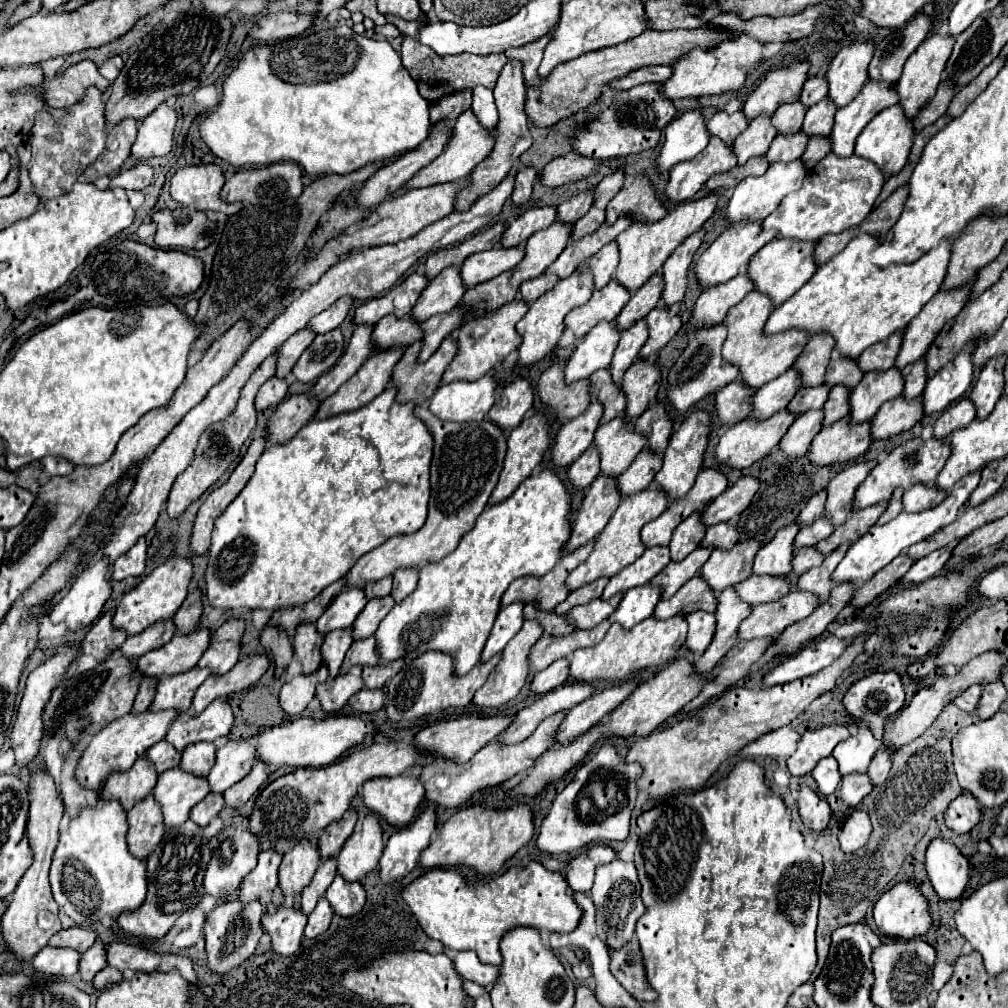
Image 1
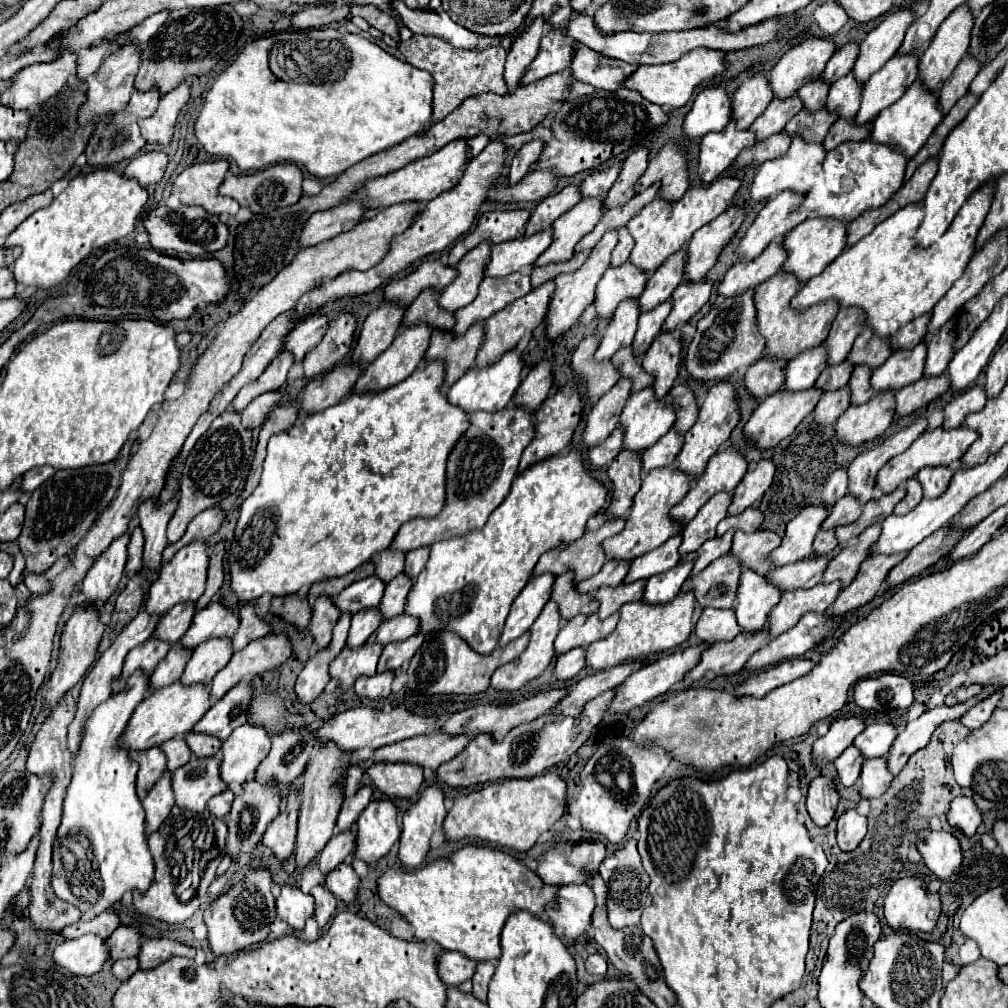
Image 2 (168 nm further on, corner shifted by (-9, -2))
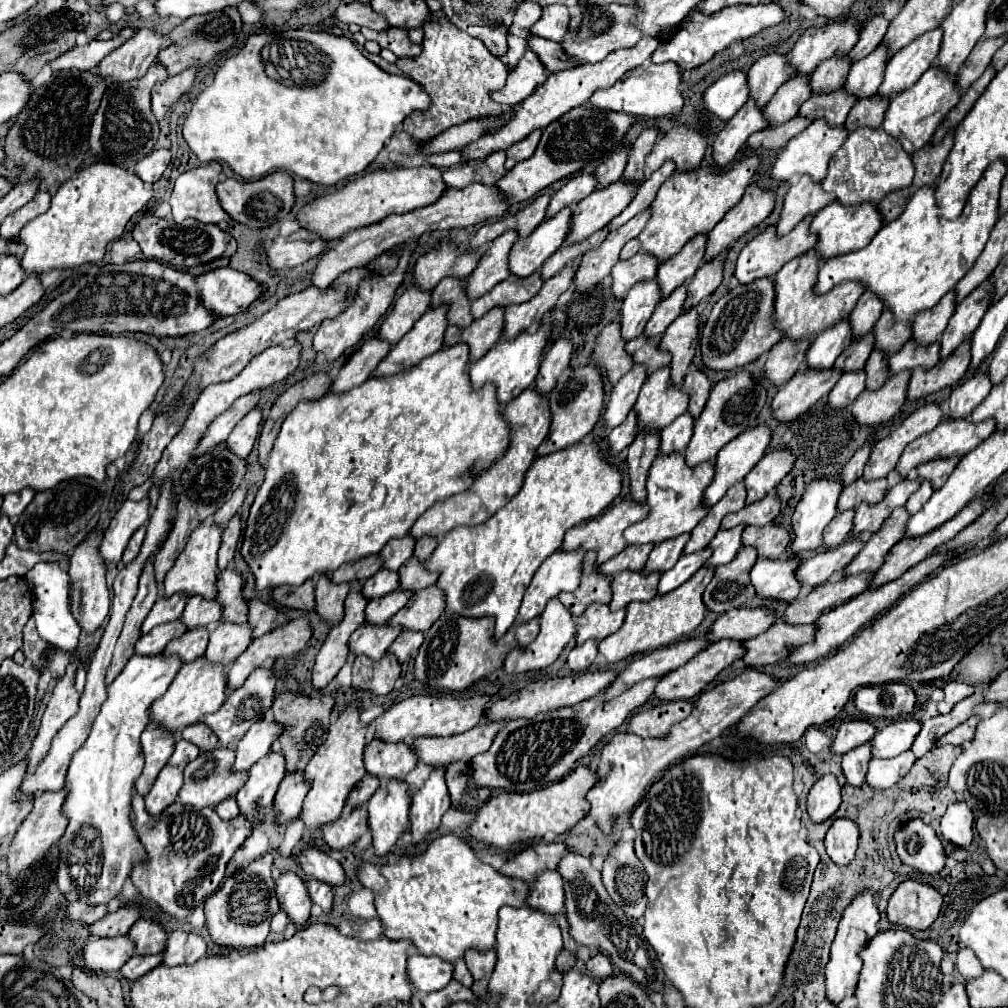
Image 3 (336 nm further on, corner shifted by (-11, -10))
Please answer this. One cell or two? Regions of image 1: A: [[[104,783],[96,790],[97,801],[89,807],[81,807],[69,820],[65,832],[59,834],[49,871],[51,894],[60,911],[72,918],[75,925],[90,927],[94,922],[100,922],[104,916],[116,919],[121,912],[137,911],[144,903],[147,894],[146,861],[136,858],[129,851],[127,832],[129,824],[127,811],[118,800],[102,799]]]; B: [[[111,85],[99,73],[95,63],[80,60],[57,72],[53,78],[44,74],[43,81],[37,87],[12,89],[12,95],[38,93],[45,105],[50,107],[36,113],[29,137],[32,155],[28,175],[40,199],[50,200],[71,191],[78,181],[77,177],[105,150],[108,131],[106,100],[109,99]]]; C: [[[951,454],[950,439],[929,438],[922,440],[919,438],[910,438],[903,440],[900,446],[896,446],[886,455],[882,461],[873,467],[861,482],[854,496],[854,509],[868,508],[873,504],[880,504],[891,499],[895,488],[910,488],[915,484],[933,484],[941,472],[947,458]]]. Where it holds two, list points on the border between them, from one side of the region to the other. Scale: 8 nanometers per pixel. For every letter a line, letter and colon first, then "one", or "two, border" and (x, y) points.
A: one
B: two, border (108, 90), (91, 85), (84, 92), (82, 98), (76, 102), (59, 108), (50, 107)
C: one

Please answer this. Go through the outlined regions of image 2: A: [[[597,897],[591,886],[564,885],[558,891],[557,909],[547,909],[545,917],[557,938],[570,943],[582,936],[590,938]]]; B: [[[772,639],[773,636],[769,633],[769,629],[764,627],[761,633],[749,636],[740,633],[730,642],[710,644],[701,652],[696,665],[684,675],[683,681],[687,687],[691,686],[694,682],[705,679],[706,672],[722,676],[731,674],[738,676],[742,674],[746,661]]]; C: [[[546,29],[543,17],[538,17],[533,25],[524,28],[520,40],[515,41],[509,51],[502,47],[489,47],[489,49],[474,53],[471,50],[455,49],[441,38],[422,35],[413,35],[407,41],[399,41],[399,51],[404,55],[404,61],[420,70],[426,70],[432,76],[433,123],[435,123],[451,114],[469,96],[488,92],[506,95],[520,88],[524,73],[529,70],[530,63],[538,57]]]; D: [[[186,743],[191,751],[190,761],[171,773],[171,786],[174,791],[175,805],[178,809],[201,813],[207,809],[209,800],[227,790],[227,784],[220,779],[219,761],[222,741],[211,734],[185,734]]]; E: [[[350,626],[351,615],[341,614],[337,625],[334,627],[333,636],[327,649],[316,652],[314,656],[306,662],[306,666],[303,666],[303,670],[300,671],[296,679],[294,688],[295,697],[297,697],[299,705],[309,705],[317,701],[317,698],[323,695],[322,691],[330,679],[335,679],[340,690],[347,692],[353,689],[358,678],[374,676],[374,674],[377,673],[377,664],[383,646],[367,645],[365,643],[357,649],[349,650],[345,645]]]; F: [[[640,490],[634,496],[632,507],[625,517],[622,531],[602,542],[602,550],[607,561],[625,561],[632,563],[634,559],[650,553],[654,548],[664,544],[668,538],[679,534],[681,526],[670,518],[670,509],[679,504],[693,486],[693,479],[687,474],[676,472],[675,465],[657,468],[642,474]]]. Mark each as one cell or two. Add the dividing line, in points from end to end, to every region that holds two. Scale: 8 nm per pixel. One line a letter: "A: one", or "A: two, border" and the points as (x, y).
A: one
B: one
C: two, border (507, 51), (502, 76), (509, 92)
D: two, border (191, 755), (200, 758), (218, 756)
E: two, border (344, 646), (328, 666), (328, 674), (331, 678)
F: one

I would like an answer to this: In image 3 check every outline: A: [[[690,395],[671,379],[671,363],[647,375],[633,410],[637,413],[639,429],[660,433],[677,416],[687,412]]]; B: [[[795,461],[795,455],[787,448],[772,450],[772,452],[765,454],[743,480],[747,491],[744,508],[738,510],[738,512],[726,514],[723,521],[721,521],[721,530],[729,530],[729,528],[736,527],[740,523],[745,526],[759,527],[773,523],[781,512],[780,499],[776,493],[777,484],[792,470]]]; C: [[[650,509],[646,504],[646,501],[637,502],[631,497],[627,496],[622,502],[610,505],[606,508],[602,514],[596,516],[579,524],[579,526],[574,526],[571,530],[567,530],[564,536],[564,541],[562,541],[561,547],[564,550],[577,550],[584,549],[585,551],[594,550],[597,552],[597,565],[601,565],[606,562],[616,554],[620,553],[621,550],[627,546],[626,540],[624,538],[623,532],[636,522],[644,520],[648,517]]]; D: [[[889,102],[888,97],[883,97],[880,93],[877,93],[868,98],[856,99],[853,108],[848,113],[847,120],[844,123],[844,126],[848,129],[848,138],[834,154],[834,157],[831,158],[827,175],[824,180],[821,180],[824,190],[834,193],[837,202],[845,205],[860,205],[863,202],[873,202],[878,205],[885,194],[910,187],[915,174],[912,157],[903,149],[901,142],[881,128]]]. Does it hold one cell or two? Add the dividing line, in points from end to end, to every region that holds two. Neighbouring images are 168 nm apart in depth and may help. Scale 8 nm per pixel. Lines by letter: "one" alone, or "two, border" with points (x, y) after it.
A: one
B: two, border (775, 490), (773, 489), (759, 500), (745, 505)
C: one
D: two, border (880, 127), (860, 126), (849, 133)

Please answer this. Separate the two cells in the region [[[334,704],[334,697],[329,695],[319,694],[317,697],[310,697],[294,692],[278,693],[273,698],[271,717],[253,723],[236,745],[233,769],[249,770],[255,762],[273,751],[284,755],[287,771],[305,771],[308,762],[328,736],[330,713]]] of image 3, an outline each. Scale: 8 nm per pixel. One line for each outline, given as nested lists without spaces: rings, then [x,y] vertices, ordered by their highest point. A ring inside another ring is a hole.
[[[280,692],[275,695],[270,714],[271,718],[283,726],[283,732],[273,742],[271,751],[284,755],[287,771],[305,771],[308,762],[328,736],[330,713],[334,704],[334,697],[329,695],[310,697],[294,692]]]
[[[271,717],[253,723],[235,747],[236,758],[233,769],[249,770],[255,762],[271,752],[273,742],[282,732],[283,726]]]

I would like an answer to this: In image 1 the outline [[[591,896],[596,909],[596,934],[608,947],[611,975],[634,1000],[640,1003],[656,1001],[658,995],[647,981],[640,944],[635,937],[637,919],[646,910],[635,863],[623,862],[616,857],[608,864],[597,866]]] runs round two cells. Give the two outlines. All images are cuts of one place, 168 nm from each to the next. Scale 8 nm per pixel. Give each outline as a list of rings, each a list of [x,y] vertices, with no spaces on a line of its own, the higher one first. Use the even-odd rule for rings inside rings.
[[[615,858],[608,864],[597,866],[593,887],[592,900],[596,909],[596,934],[607,947],[619,949],[635,936],[637,919],[645,912],[645,904],[641,899],[641,885],[635,863],[623,862]]]
[[[635,936],[619,949],[608,947],[610,972],[619,984],[638,1002],[654,1002],[657,992],[647,981],[638,938]]]

